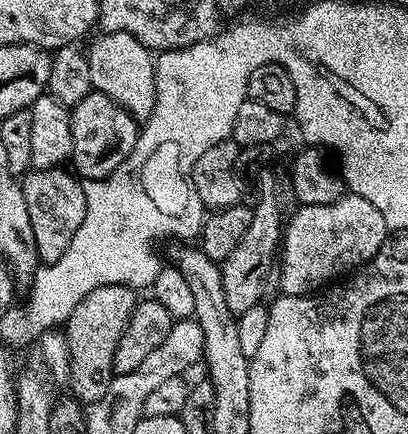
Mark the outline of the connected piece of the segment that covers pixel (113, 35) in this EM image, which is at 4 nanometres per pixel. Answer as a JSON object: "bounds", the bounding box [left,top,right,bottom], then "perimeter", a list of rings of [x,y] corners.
{"bounds":[86,32,156,120],"perimeter":[[[102,32],[86,54],[92,72],[92,84],[99,94],[116,100],[133,118],[145,120],[152,116],[156,104],[154,79],[155,55],[136,36],[124,32]]]}

